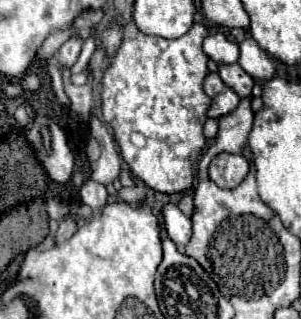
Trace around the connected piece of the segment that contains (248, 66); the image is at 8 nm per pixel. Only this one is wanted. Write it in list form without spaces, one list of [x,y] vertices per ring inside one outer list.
[[[251,38],[239,42],[239,66],[255,80],[271,80],[275,76],[273,58],[267,56],[267,52],[263,52]]]

